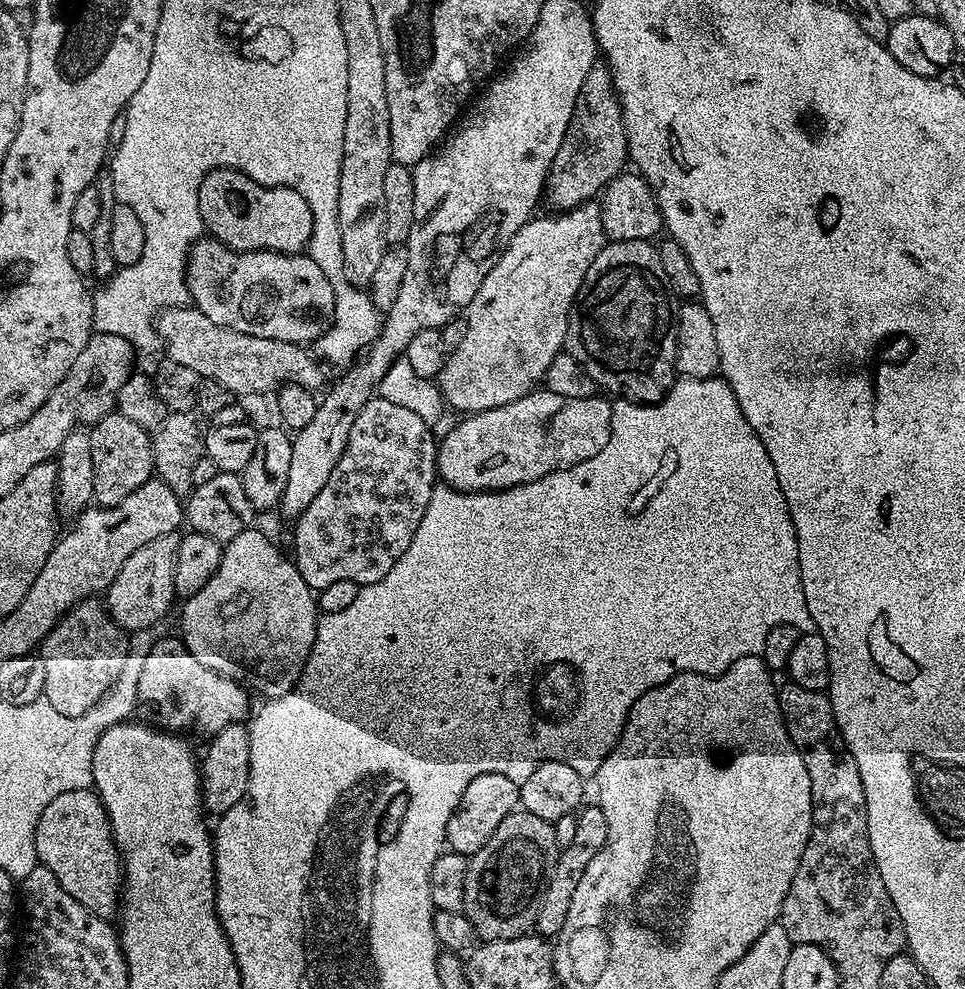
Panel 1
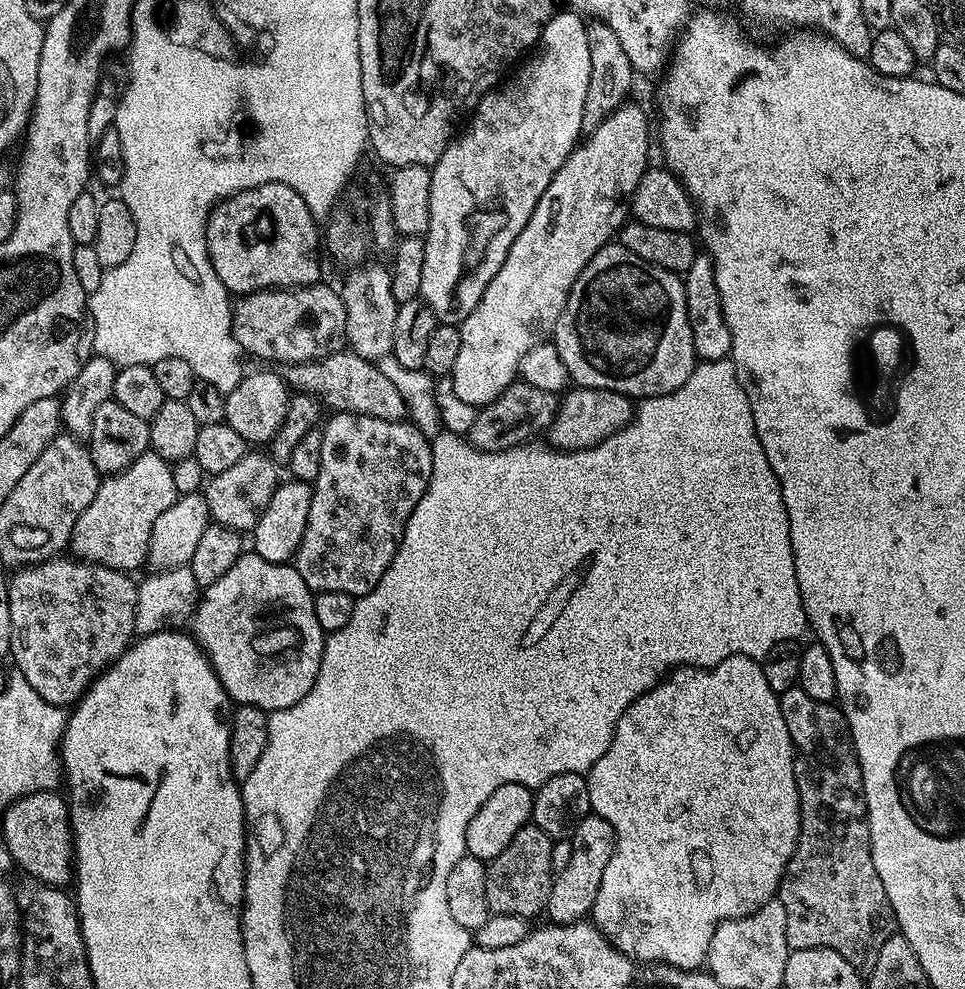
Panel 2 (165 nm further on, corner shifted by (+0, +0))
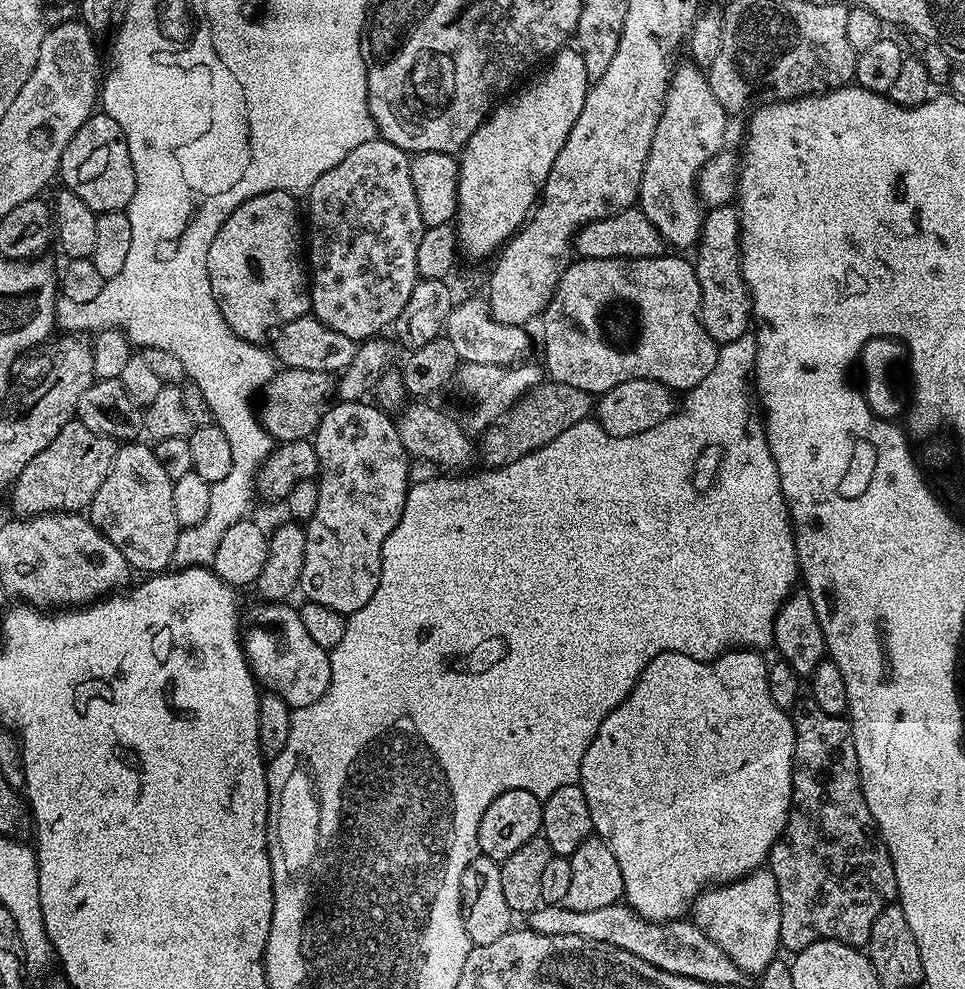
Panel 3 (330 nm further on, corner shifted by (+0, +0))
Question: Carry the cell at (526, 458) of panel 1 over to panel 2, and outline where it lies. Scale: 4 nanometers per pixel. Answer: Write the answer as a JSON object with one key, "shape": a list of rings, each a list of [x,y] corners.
{"shape":[[[576,386],[560,400],[560,408],[556,412],[554,422],[548,428],[546,440],[551,447],[562,452],[593,448],[606,438],[621,432],[632,421],[633,415],[634,404],[629,397],[610,390]]]}

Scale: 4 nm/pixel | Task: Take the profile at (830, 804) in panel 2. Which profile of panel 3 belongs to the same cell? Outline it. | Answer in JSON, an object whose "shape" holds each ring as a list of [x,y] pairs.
{"shape":[[[810,698],[797,700],[790,715],[796,731],[792,808],[780,841],[772,847],[766,861],[778,882],[778,898],[782,906],[780,947],[785,953],[795,954],[819,940],[837,940],[852,948],[863,949],[870,938],[874,918],[897,899],[897,894],[892,859],[862,794],[852,726],[844,716],[826,714],[826,710]]]}

